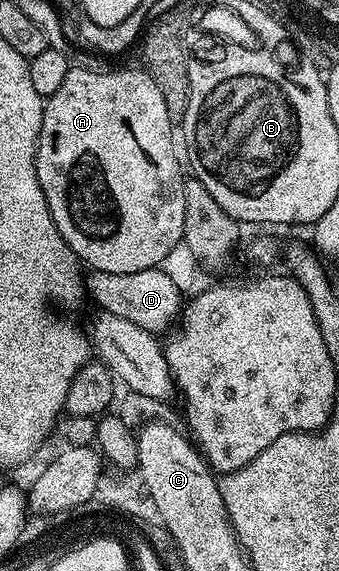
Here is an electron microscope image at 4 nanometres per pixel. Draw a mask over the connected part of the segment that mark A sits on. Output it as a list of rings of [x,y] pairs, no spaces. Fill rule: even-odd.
[[[72,67],[65,75],[65,80],[61,82],[61,87],[57,87],[57,91],[53,91],[53,95],[46,98],[39,132],[39,145],[35,148],[37,179],[41,183],[45,203],[49,207],[57,231],[84,266],[91,265],[87,267],[92,270],[100,269],[106,273],[136,273],[154,269],[164,264],[163,260],[174,251],[175,244],[178,246],[182,242],[185,227],[185,191],[183,190],[185,174],[179,170],[175,149],[177,150],[177,141],[173,136],[169,111],[165,111],[165,98],[161,95],[161,87],[157,87],[157,83],[153,83],[151,76],[142,68],[94,73],[91,69]]]

